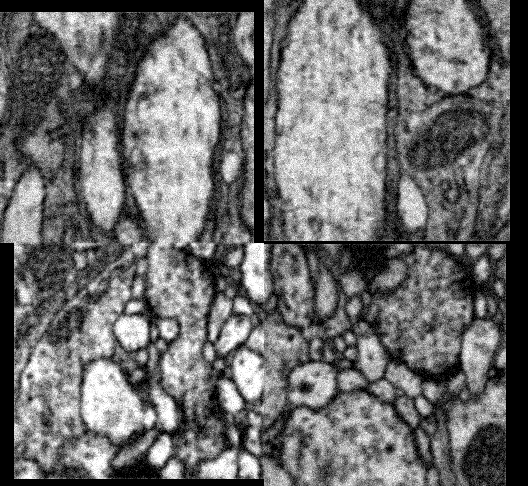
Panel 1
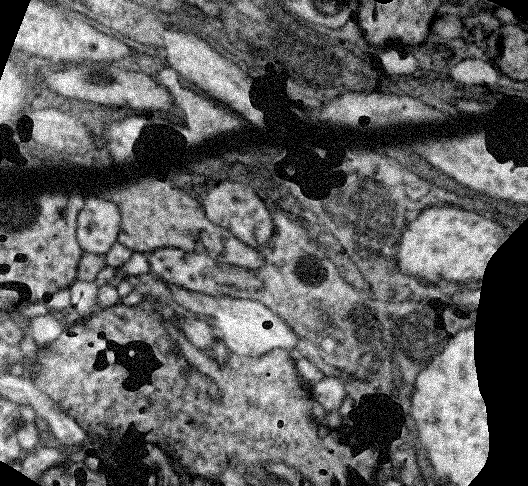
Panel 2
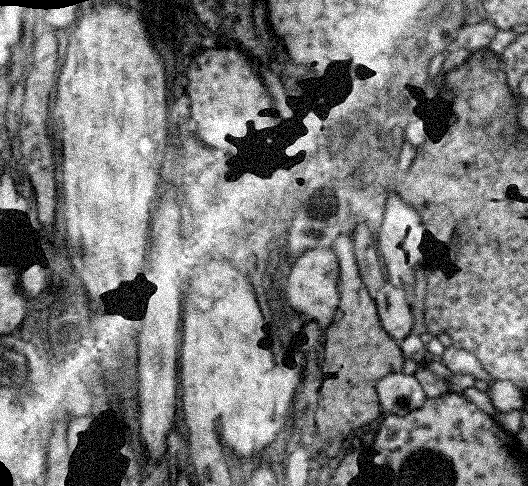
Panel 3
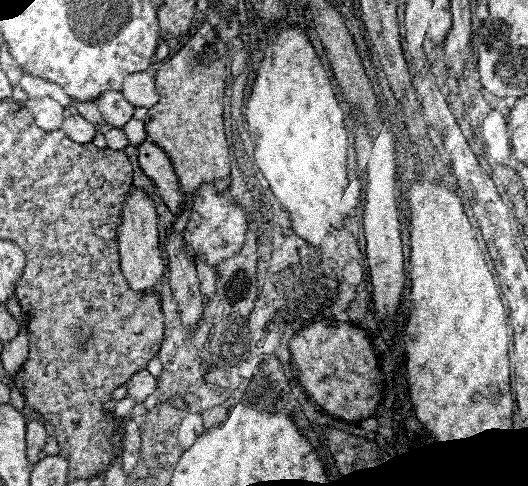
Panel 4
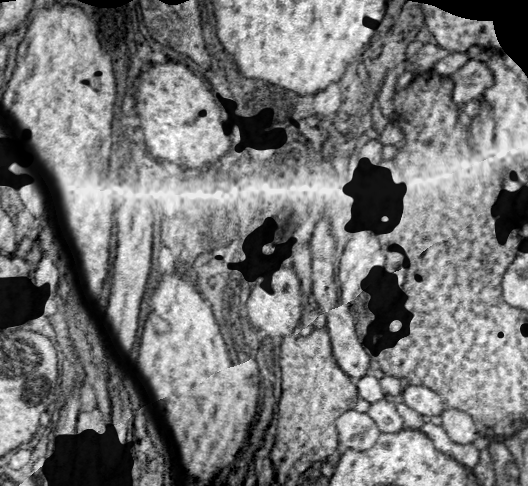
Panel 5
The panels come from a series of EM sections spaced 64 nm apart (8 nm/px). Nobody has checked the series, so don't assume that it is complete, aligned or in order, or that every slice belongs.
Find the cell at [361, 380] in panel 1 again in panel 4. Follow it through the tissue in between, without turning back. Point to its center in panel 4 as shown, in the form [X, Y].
[116, 110]

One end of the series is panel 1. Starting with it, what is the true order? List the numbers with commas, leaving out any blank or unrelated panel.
1, 2, 3, 5, 4

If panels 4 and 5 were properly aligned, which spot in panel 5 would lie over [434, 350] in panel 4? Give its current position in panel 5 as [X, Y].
[79, 122]

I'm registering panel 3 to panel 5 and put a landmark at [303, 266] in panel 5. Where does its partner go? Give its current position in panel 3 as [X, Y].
[343, 243]

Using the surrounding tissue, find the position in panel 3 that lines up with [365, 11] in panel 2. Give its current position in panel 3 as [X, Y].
[7, 325]

